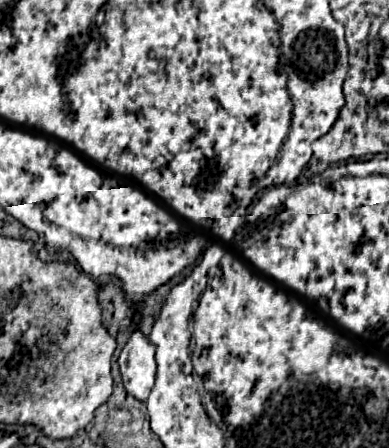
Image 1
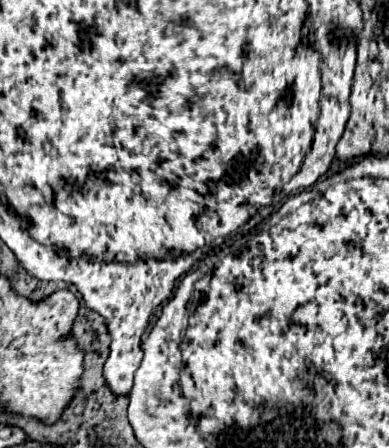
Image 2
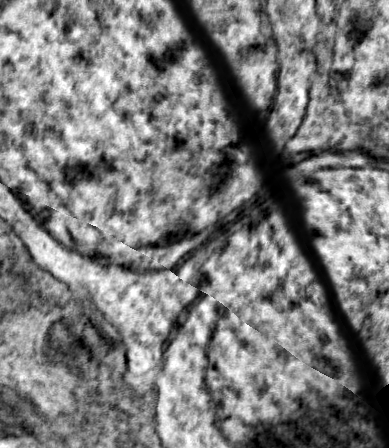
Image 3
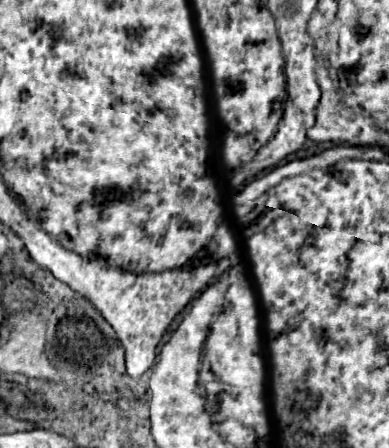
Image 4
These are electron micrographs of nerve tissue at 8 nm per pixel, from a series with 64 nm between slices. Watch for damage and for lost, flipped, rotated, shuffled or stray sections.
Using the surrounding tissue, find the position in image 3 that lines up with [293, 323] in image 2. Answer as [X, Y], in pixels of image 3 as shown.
[304, 300]

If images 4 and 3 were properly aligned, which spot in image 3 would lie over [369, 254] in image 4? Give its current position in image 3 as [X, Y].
[332, 245]

